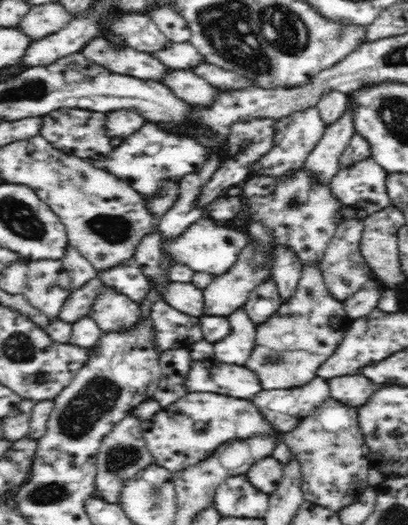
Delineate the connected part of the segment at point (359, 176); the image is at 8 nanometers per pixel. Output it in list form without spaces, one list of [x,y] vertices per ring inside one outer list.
[[[371,157],[342,168],[336,173],[330,184],[330,191],[341,204],[339,211],[343,220],[350,220],[352,217],[363,220],[366,216],[370,216],[370,214],[374,214],[374,212],[391,204],[388,191],[386,191],[387,174],[387,170],[384,170]]]

